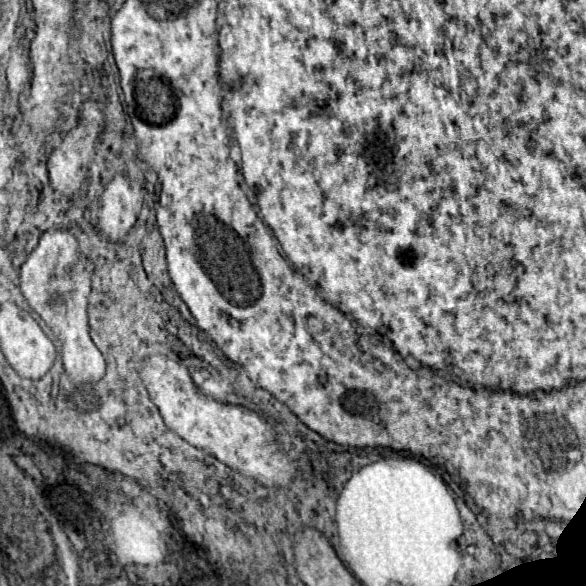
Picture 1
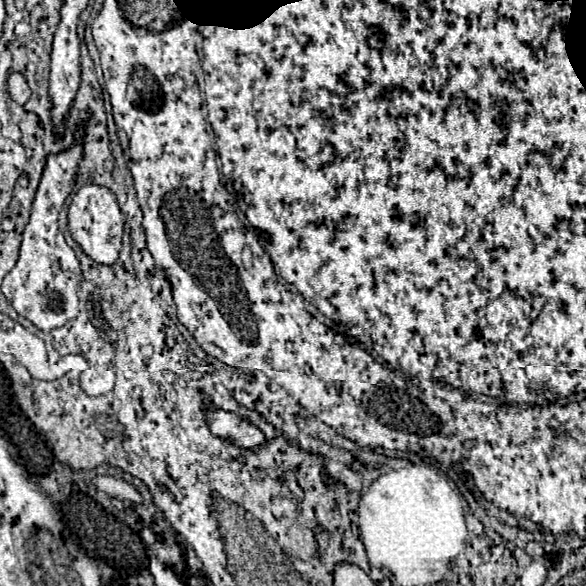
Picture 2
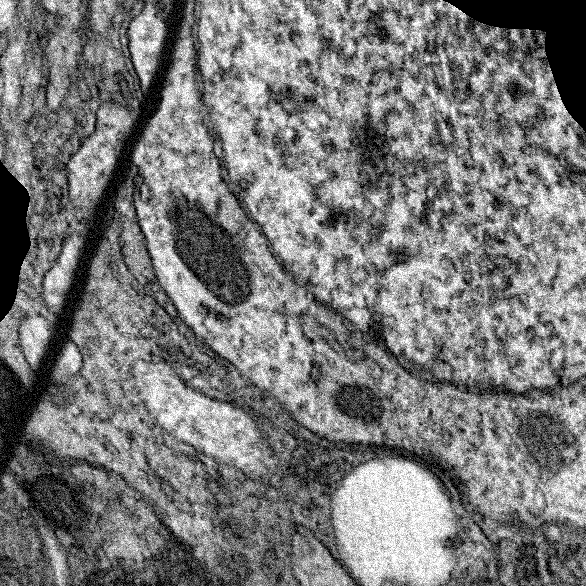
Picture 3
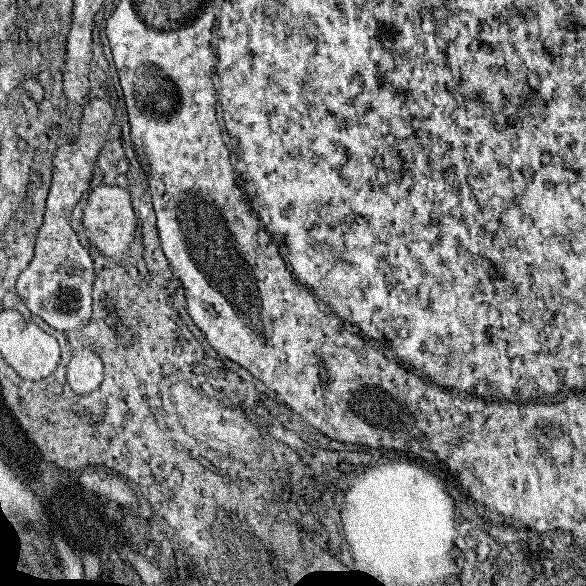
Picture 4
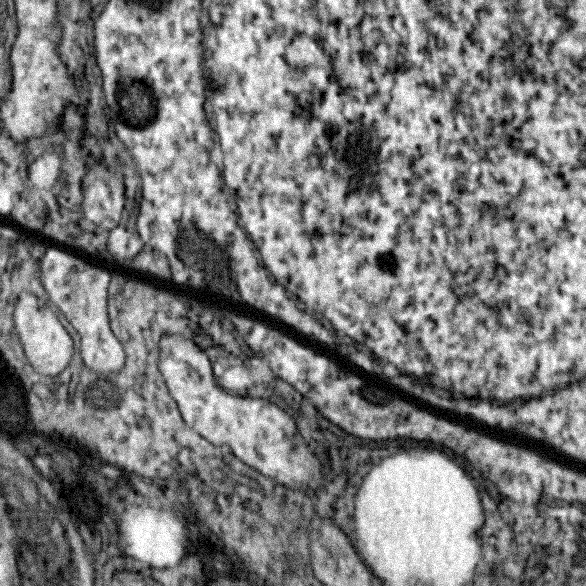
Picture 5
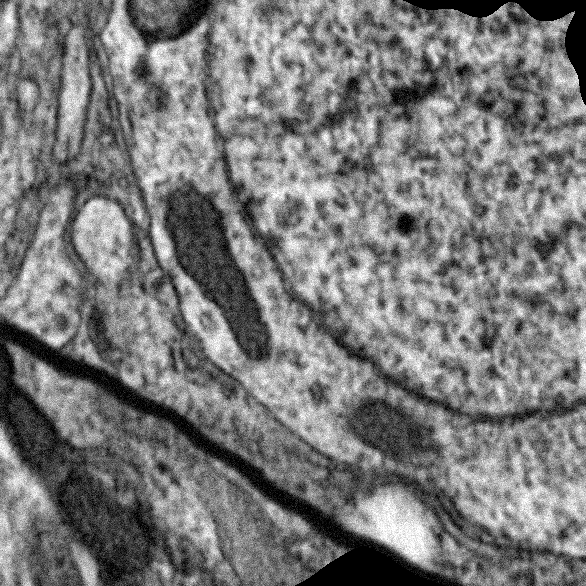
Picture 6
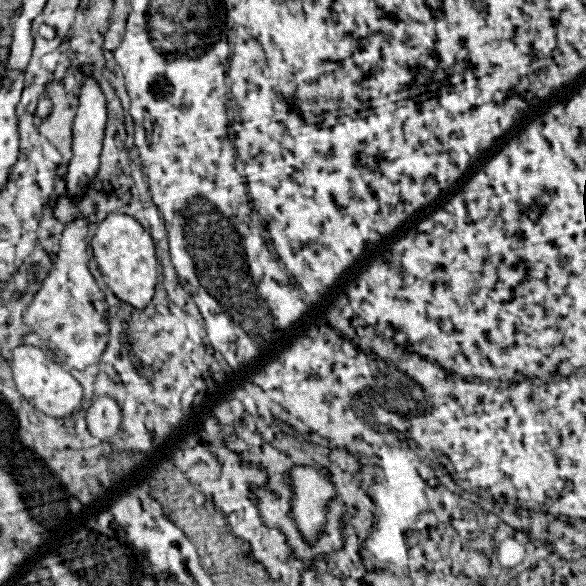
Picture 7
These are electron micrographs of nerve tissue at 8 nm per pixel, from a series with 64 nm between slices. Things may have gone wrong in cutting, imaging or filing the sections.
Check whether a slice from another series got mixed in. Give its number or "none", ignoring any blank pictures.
none

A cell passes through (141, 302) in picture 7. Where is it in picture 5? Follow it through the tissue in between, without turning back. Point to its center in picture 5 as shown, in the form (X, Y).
(103, 196)

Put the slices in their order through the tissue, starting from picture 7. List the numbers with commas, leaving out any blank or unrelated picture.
7, 6, 2, 4, 3, 1, 5

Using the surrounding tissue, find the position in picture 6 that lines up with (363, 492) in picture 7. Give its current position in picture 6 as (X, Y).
(358, 511)

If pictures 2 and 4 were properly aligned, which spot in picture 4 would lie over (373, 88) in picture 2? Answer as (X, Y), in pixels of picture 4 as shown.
(387, 88)

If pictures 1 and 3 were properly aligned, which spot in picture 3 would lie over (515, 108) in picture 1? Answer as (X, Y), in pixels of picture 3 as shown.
(509, 106)

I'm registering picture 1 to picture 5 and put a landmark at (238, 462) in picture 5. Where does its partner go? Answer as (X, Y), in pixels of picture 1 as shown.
(220, 465)

